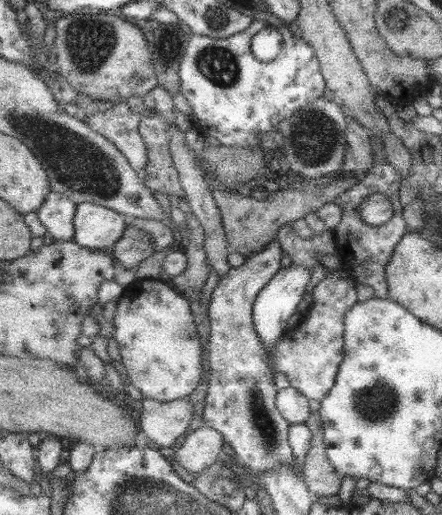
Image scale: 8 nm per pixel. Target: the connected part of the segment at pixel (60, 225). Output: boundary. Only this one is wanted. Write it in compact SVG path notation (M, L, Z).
M53 191L43 209L38 212L55 241L75 241L75 218L79 204Z

